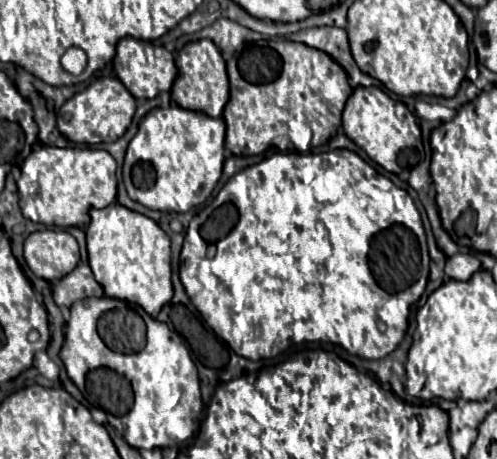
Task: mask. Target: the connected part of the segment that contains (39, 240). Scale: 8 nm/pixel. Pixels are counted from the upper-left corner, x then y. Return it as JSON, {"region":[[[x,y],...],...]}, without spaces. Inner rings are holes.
{"region":[[[35,231],[25,239],[25,263],[37,277],[57,281],[77,267],[77,241],[67,231]]]}

